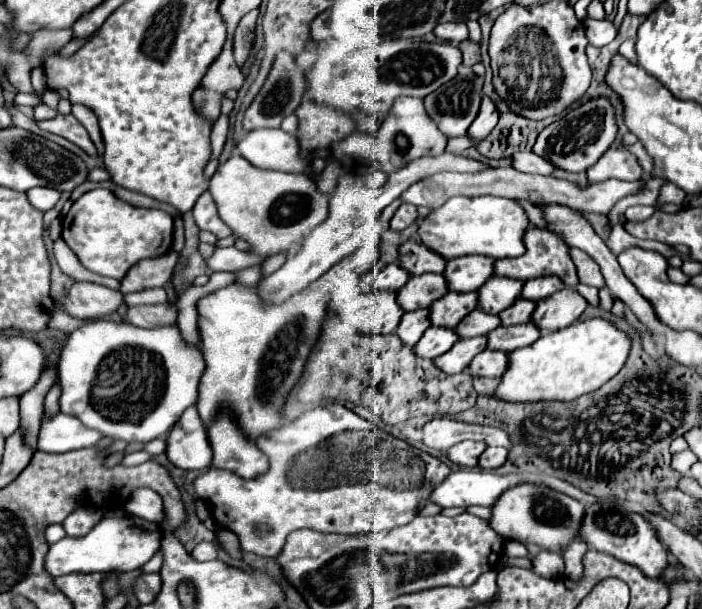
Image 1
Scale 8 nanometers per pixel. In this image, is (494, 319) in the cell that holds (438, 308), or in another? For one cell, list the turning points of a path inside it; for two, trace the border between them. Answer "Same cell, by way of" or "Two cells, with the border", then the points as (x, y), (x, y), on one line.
Two cells, with the border (454, 327), (459, 325), (459, 323), (465, 317), (467, 317), (468, 314), (471, 314), (472, 310), (477, 310), (479, 307)

